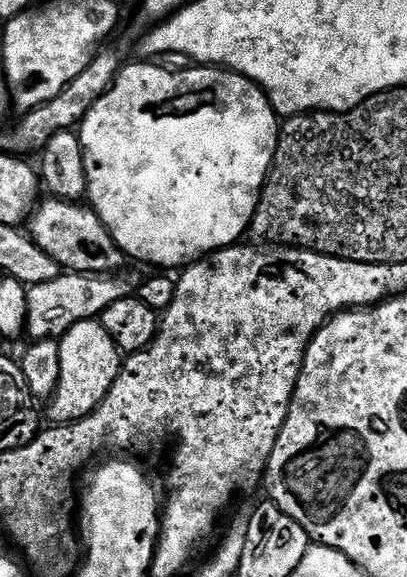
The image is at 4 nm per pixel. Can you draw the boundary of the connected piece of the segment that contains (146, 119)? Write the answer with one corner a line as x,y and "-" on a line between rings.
144,62
148,63
121,66
112,87
89,109
78,128
88,182
86,199
102,221
102,225
106,225
110,237
114,237
114,241
129,260
137,259
140,263
149,263
150,266
156,267
152,269
183,269
195,263
197,259
211,255
213,251
221,251
223,247
239,244
243,235
245,238
260,200
260,191
264,187
268,171
272,168
272,158
276,152
278,116
267,95
245,75
237,75
234,71
215,65
188,65
185,71
167,71
164,67
155,67
152,64
155,62

